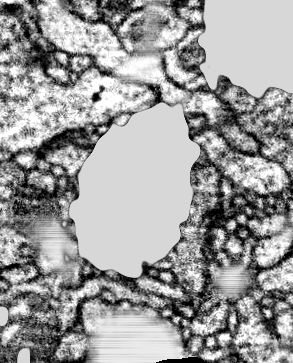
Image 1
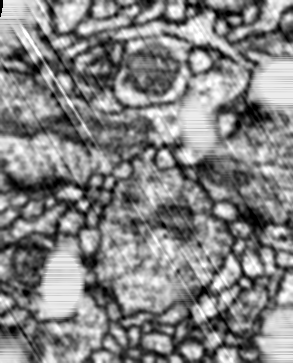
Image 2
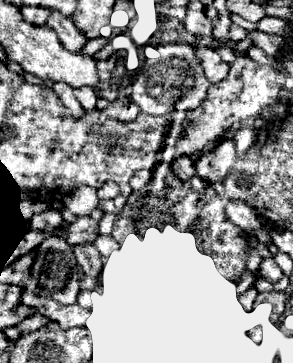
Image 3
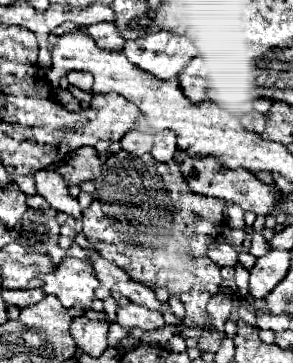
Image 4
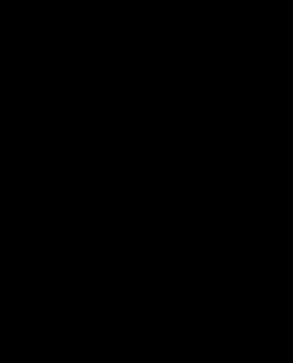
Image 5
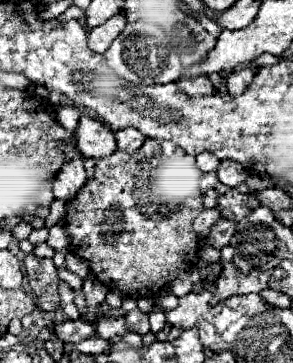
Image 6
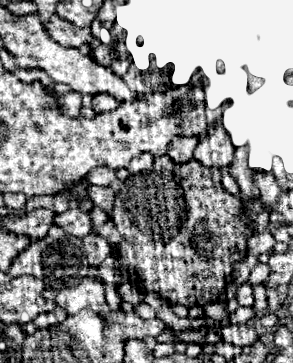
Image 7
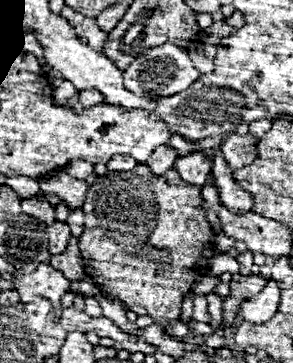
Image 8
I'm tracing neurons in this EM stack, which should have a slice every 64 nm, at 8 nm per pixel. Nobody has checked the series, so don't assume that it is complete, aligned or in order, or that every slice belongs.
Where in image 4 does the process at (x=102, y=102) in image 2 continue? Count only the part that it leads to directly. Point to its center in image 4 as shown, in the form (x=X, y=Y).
(x=79, y=79)

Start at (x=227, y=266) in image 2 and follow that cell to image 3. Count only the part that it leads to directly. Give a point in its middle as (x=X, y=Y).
(x=248, y=280)

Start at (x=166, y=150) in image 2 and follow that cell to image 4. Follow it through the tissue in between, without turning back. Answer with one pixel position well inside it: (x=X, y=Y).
(x=165, y=149)

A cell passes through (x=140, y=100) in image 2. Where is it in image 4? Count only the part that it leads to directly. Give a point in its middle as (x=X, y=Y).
(x=164, y=54)

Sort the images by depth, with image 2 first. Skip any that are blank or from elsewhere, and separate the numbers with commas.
2, 3, 6, 7, 8, 1, 4

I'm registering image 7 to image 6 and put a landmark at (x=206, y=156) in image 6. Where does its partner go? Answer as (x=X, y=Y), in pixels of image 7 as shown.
(x=105, y=172)

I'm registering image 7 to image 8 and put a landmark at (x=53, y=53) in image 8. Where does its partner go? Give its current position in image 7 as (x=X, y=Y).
(x=55, y=67)

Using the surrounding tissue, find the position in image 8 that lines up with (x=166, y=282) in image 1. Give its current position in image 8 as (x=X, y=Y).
(x=147, y=325)

